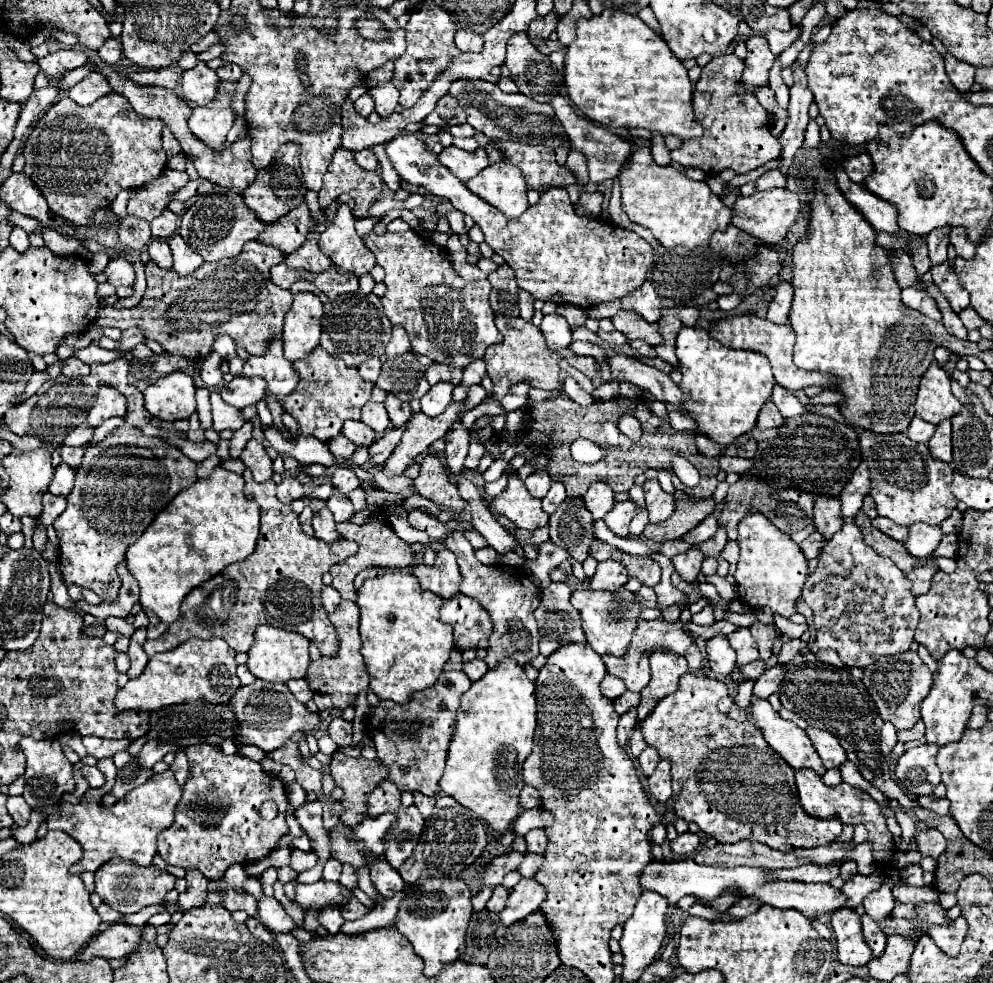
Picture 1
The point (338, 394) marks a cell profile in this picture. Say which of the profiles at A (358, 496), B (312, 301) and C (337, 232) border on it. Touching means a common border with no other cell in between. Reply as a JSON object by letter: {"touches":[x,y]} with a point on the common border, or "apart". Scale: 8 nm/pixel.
{"A":"apart","B":{"touches":[307,354]},"C":"apart"}

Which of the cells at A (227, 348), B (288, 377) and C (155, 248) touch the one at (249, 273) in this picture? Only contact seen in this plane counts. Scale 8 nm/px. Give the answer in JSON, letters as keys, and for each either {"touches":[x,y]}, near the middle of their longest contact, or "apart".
{"A":{"touches":[227,335]},"B":{"touches":[267,347]},"C":{"touches":[160,265]}}

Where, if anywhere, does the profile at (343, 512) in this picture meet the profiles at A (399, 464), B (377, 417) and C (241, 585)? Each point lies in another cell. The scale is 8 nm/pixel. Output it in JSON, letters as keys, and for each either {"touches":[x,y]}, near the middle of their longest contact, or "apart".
{"A":"apart","B":"apart","C":"apart"}

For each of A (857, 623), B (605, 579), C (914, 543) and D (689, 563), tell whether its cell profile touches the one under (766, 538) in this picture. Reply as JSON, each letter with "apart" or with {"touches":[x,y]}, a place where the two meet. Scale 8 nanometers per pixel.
{"A":{"touches":[803,586]},"B":"apart","C":"apart","D":"apart"}

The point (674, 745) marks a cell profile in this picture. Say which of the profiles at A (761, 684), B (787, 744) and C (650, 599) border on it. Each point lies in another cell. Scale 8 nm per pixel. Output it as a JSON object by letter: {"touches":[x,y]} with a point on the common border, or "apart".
{"A":"apart","B":{"touches":[771,746]},"C":"apart"}

